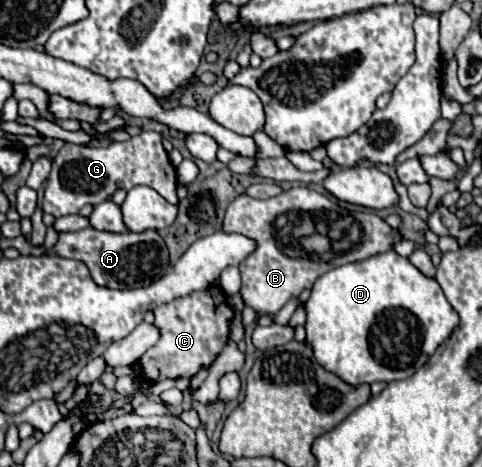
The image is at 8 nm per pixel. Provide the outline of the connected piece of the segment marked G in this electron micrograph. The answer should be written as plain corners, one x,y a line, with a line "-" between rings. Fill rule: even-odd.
141,132
137,136
131,136
125,142
109,142
107,146
87,146
87,144
65,144
57,156
53,158
53,168
51,174
47,178
45,184
45,196
43,196
43,210
53,214
55,218
65,216
65,214
77,214
77,210
81,210
85,204
99,204
105,202
113,196
115,190
123,188
123,190
131,190
133,186
151,186
153,190
157,190
167,202
171,204
179,204
177,198
177,170
173,176
173,164
167,156
167,152
161,146
161,134
157,132

